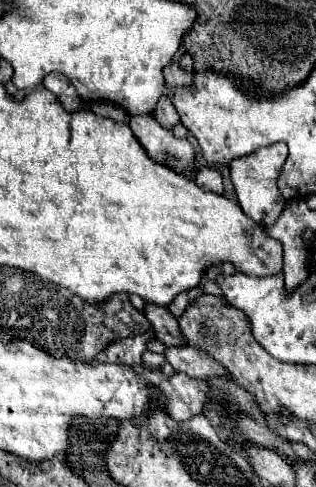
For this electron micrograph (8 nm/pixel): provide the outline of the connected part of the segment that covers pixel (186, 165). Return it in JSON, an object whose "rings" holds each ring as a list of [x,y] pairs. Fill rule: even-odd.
{"rings":[[[151,115],[131,117],[129,127],[153,161],[167,165],[173,171],[183,175],[189,175],[191,171],[195,171],[193,145],[189,141],[175,139],[173,133],[161,127]]]}

